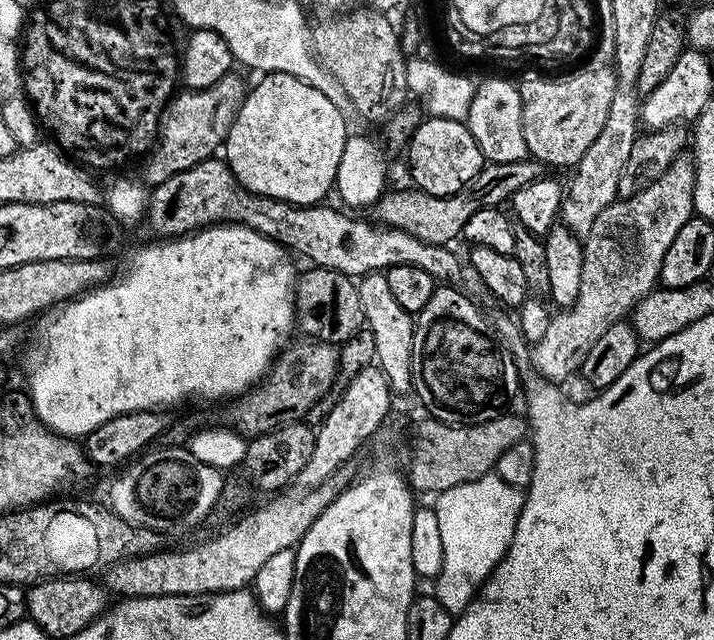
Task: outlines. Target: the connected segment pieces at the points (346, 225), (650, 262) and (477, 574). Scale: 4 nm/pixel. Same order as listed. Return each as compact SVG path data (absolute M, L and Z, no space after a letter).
M220 158L203 160L190 170L163 177L146 200L148 224L160 238L175 238L210 228L213 224L241 224L262 234L267 240L281 244L297 257L305 256L309 265L329 268L353 278L367 276L369 272L384 272L399 264L418 266L437 281L453 276L455 283L469 297L485 295L482 278L467 263L442 244L427 244L406 230L390 228L386 224L368 220L355 220L347 211L324 208L323 203L301 206L282 202L278 198L256 196L238 182L227 162Z
M686 159L674 161L637 196L611 204L594 218L594 226L582 240L584 258L577 298L569 309L551 315L544 335L529 347L530 360L539 377L562 384L568 376L574 376L598 338L657 287L660 263L666 258L666 250L670 250L670 242L674 242L674 234L694 215L696 166Z
M494 474L450 486L435 497L438 531L442 534L442 570L434 577L434 595L451 614L464 612L480 585L504 557L520 517L524 497L521 489L512 488Z

